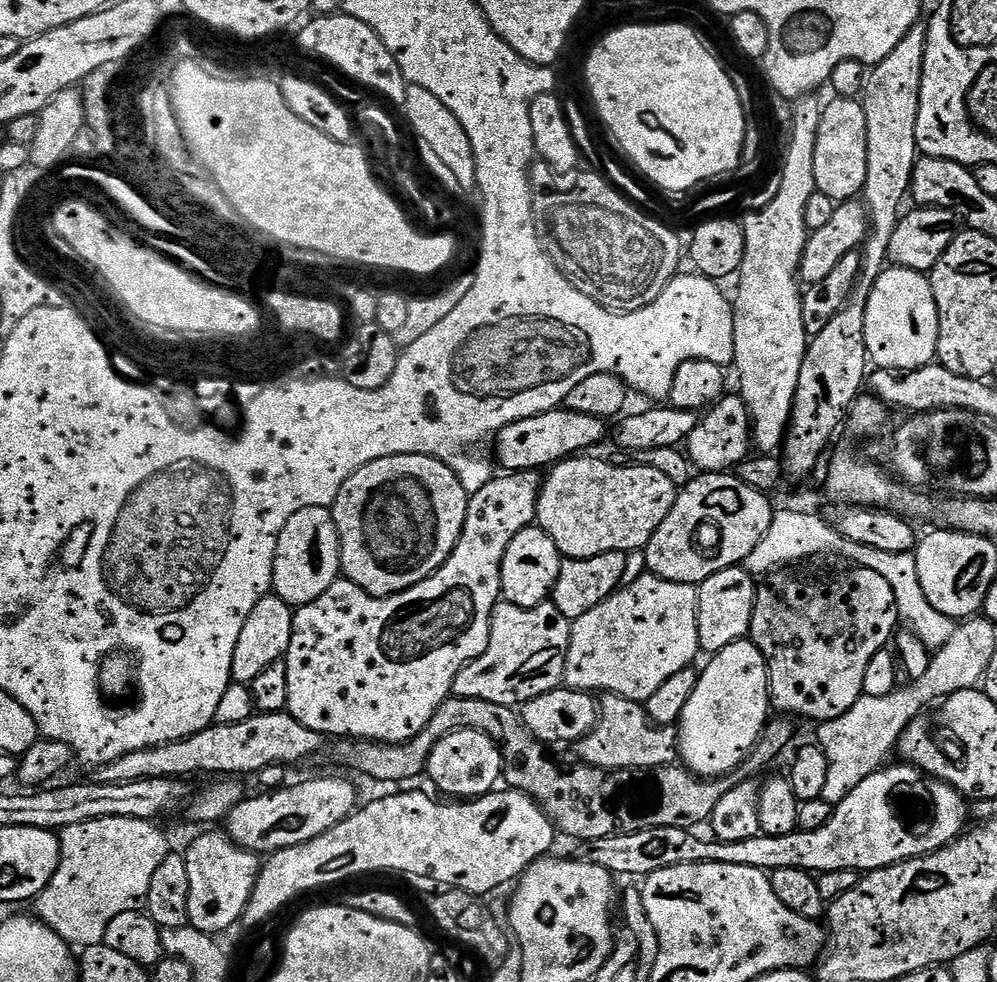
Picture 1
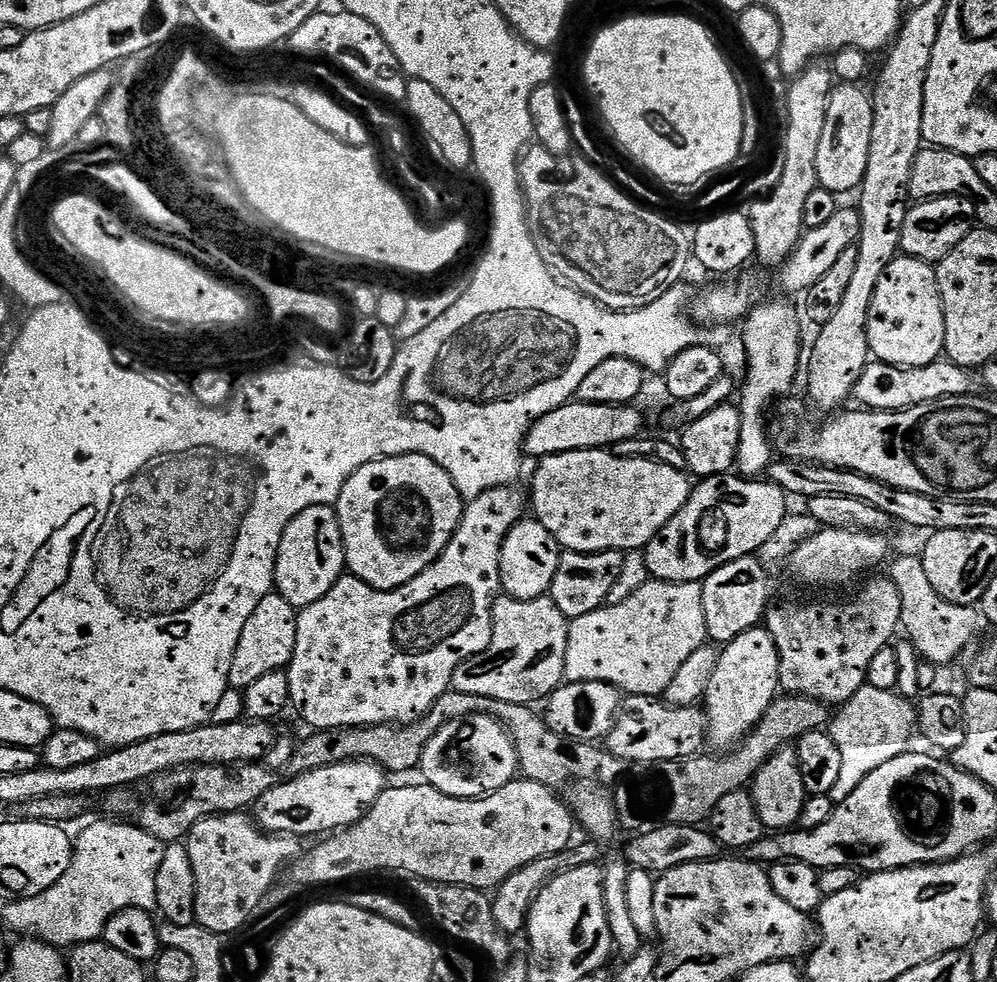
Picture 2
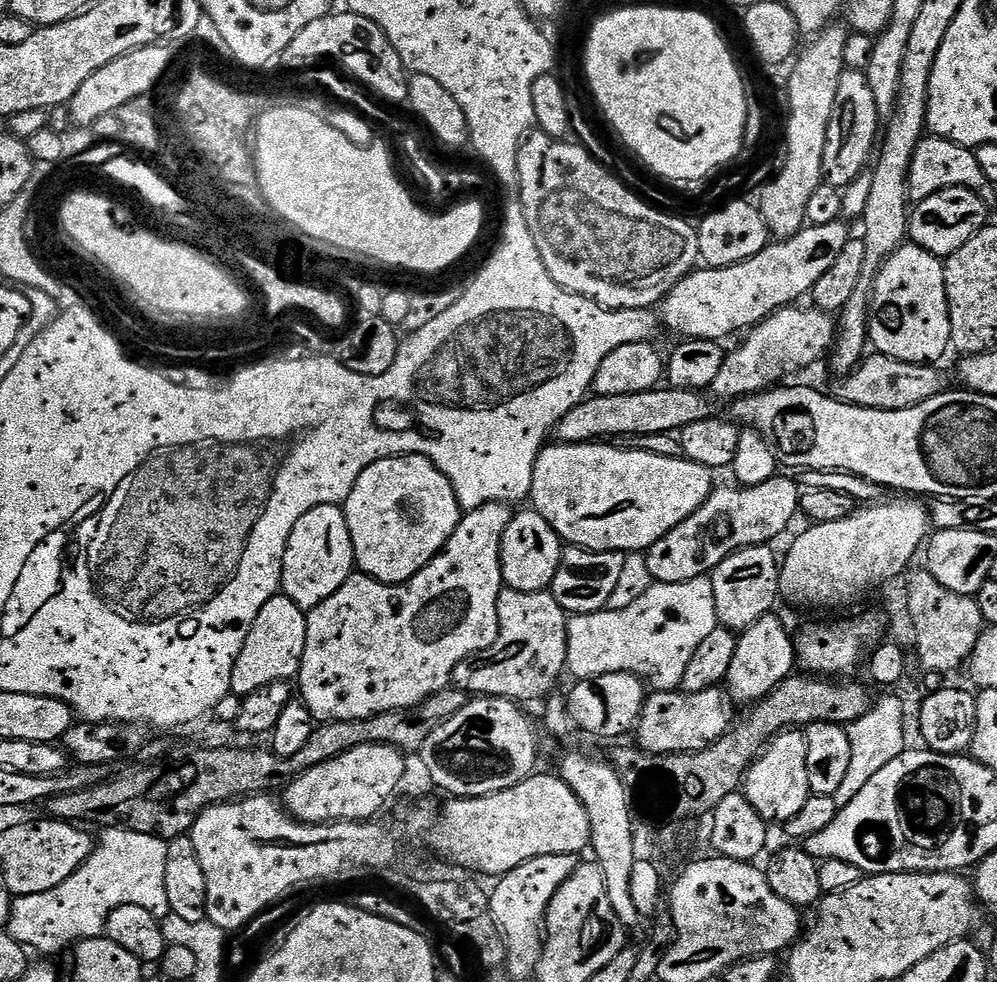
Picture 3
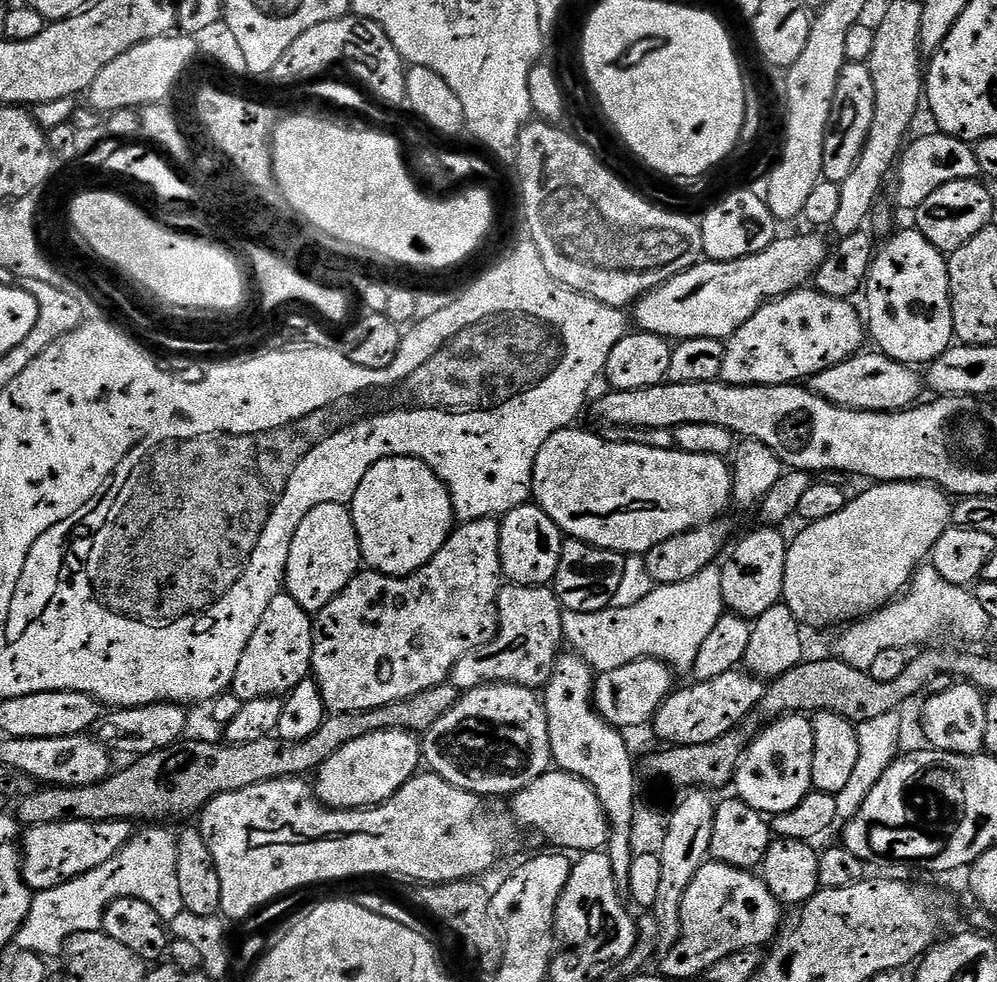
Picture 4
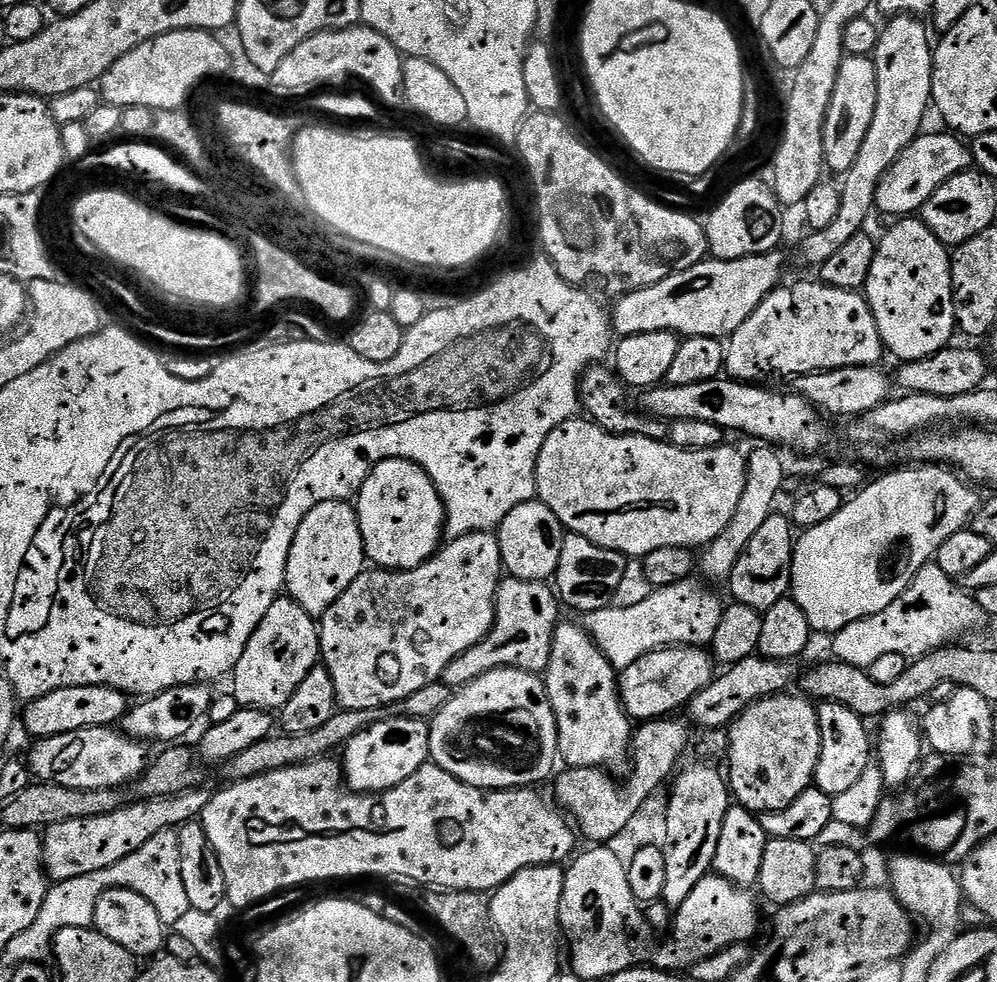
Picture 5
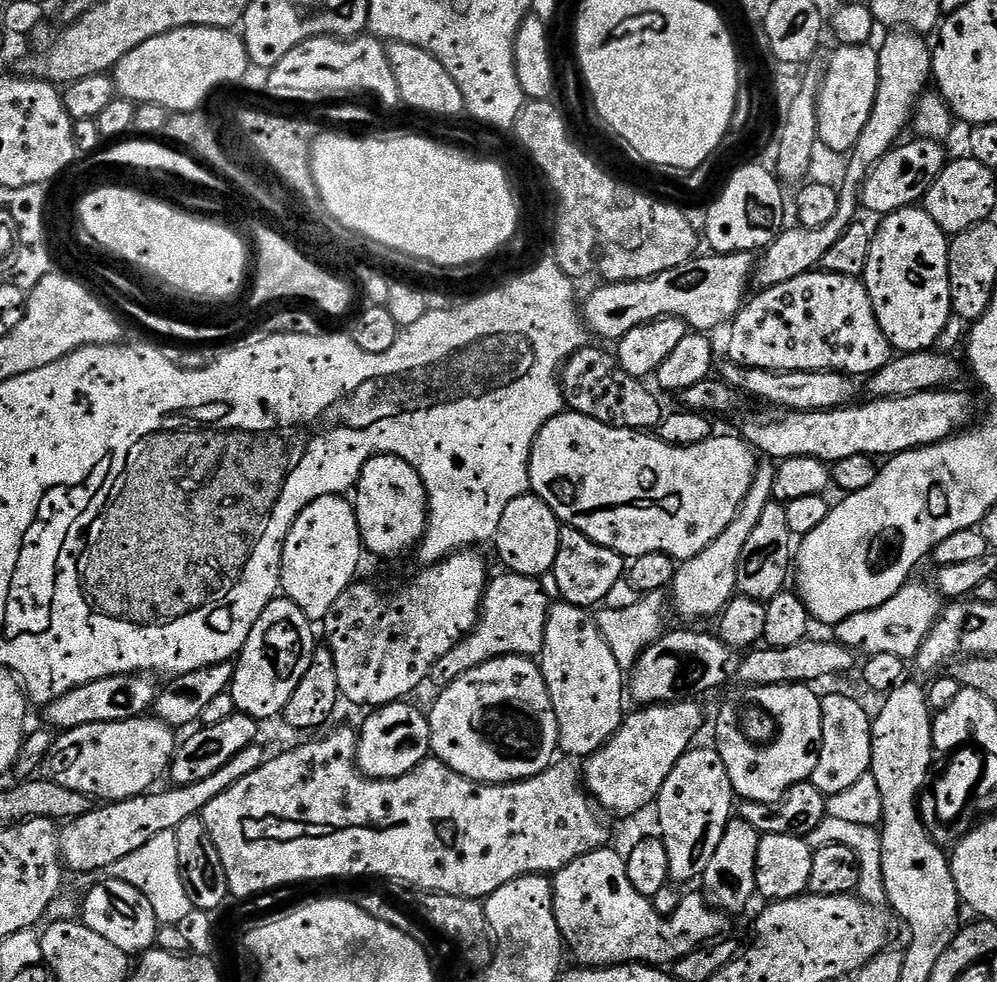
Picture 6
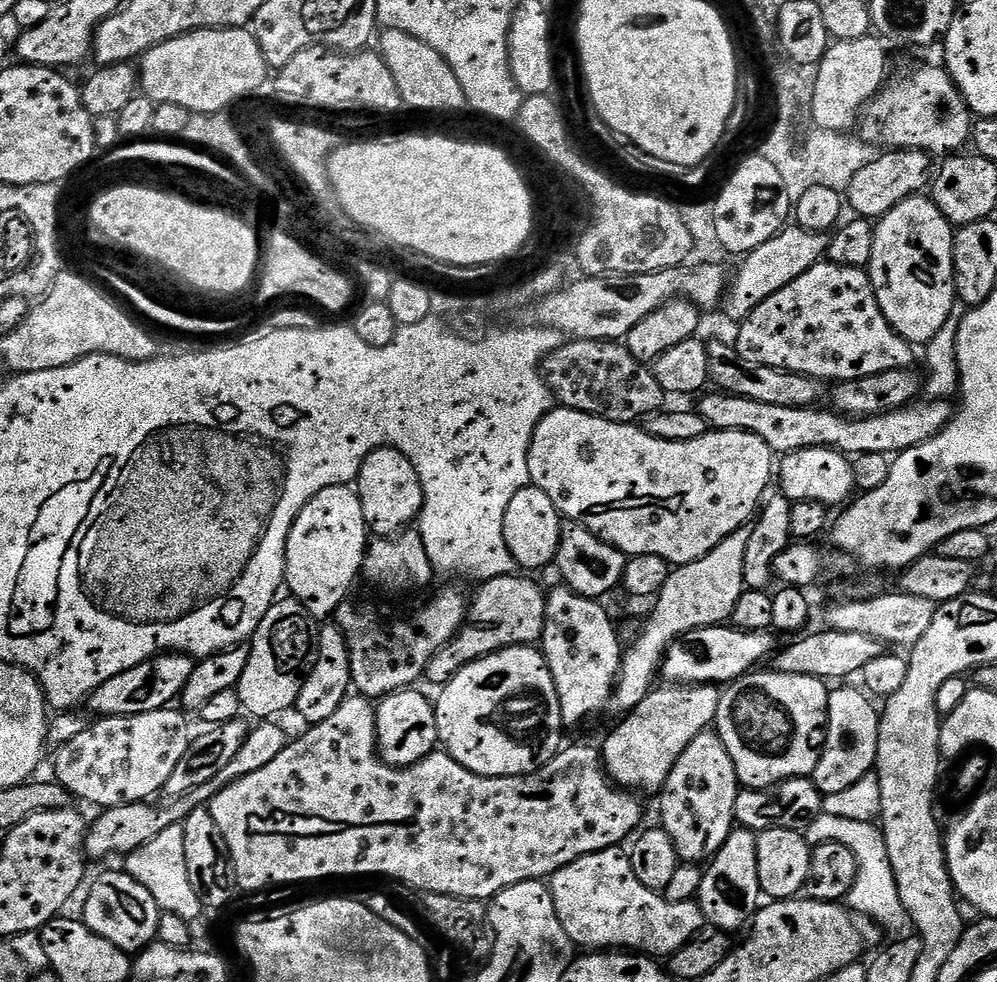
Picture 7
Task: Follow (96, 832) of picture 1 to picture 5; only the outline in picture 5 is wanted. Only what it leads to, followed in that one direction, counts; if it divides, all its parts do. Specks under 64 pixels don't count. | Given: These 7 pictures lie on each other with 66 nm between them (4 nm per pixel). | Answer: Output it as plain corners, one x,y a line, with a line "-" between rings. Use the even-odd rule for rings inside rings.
159,832
154,838
150,838
150,842
146,842
146,846
106,870
53,883
46,894
46,902
42,902
42,910
38,910
34,926
30,926
30,930
18,934
18,938
10,942
7,955
17,956
17,961
20,962
43,961
43,956
47,952
49,955
56,935
62,930
93,927
96,899
107,888
129,888
142,894
142,898
146,898
146,902
150,902
150,906
158,910
158,918
162,918
165,926
175,926
178,918
182,918
182,914
189,910
186,886
182,886
182,862
178,858
176,832

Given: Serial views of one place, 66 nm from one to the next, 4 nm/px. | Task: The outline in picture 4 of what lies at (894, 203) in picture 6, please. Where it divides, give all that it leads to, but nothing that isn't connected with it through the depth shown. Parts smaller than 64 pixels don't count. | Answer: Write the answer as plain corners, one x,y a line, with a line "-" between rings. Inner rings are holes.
936,130
933,136
920,136
913,139
901,151
899,161
894,169
896,180
896,204
900,208
914,210
934,194
946,182
975,180
980,176
978,158
974,158
972,144
-
913,143
913,144
912,144
-
912,144
912,145
911,145

